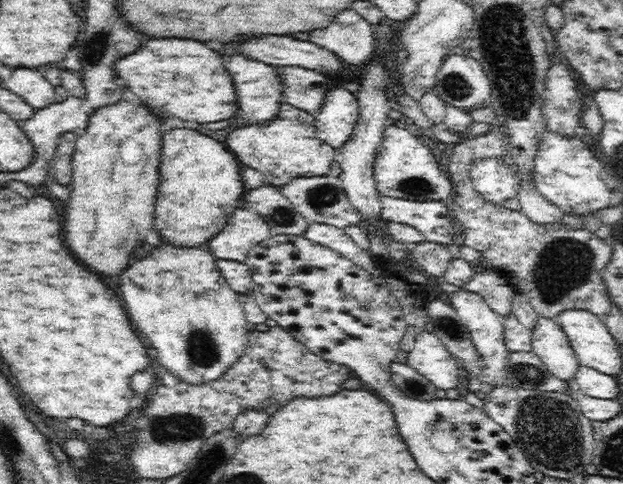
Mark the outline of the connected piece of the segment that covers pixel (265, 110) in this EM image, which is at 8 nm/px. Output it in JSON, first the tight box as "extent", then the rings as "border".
{"extent":[224,55,284,121],"border":[[[232,55],[228,61],[224,57],[224,65],[232,73],[232,79],[234,79],[234,85],[236,85],[238,105],[240,105],[238,117],[240,119],[246,119],[246,121],[274,119],[278,115],[281,104],[283,103],[284,80],[282,80],[280,68],[273,65],[266,65],[262,61],[248,59],[244,55]]]}

